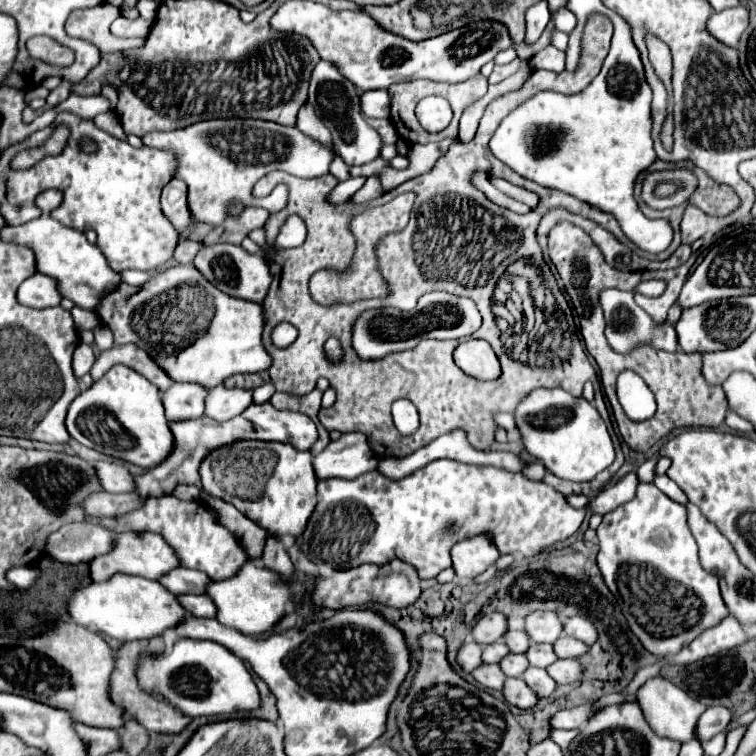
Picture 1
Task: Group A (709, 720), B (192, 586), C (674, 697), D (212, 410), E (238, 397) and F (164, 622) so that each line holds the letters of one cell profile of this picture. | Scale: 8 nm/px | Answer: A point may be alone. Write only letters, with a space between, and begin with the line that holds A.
A
B
C
D E
F

